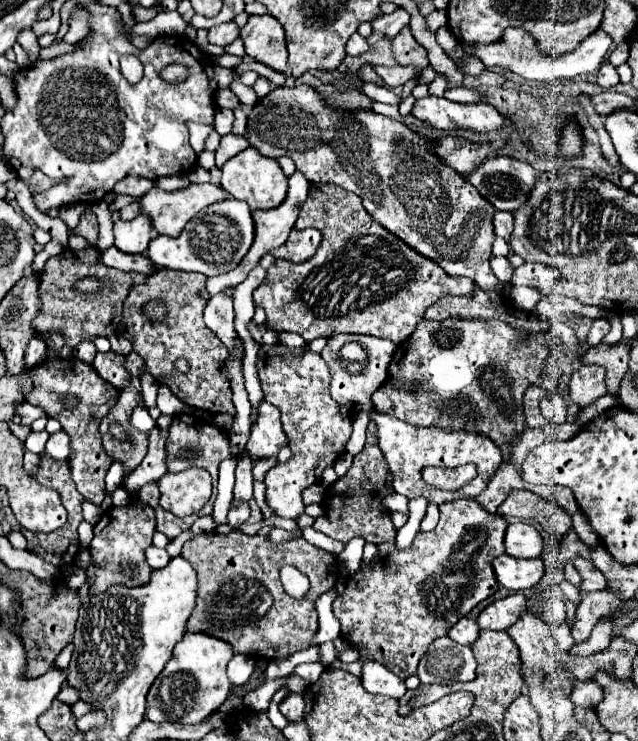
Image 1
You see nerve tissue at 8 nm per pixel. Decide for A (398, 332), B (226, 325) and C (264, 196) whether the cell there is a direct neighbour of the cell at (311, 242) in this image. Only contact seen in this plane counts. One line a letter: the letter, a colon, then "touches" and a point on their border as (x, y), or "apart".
A: touches (314, 252)
B: apart
C: apart

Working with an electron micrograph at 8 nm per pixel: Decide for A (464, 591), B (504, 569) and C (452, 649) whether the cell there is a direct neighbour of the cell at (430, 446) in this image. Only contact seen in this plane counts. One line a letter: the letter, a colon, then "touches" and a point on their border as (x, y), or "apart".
A: touches (456, 499)
B: apart
C: apart

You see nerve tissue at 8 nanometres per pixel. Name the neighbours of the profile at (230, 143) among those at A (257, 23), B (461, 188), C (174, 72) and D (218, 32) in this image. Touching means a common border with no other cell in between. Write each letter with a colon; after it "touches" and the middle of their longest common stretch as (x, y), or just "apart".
A: apart
B: touches (247, 140)
C: apart
D: apart

